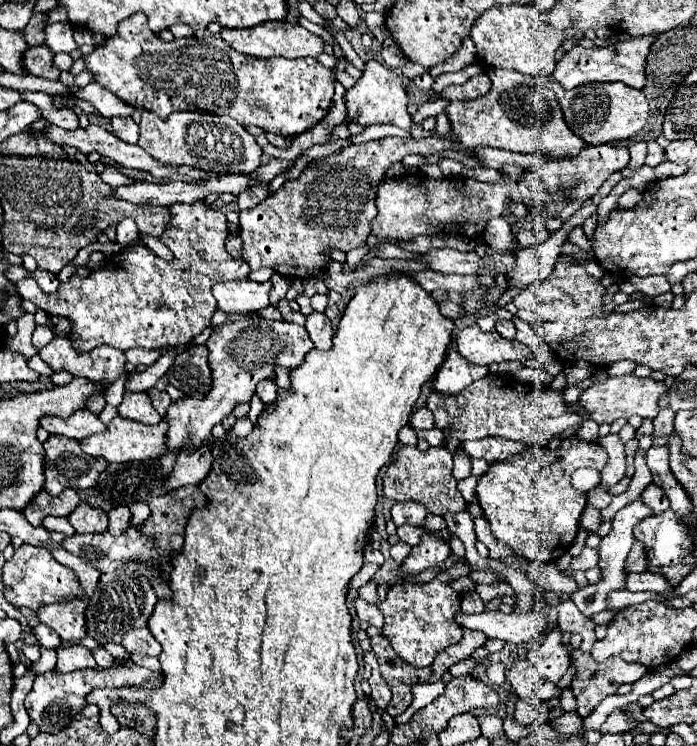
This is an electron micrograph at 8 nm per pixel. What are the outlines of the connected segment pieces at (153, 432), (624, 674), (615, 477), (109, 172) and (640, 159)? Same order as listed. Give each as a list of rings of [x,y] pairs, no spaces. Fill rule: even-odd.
[[[115,417],[107,429],[99,435],[91,435],[89,439],[81,439],[79,445],[83,453],[93,455],[93,457],[105,457],[109,463],[129,463],[129,461],[139,461],[139,459],[153,459],[165,451],[165,433],[167,425],[161,421],[159,425],[143,425],[135,423],[123,417]]]
[[[579,649],[571,651],[571,661],[569,663],[575,669],[571,689],[575,693],[577,713],[581,717],[587,717],[605,697],[617,693],[619,685],[633,683],[633,681],[641,679],[647,673],[647,667],[643,667],[641,663],[627,663],[621,657],[609,657],[605,661],[601,661],[601,663],[597,663],[595,659],[591,659],[591,653],[585,653],[585,651],[579,651]]]
[[[611,433],[599,438],[598,443],[603,445],[609,460],[609,463],[605,465],[605,469],[601,471],[601,483],[599,483],[599,487],[609,489],[609,487],[613,487],[615,483],[619,483],[625,477],[626,453],[624,444],[620,441],[617,434]]]
[[[105,167],[105,171],[101,173],[101,179],[103,179],[107,185],[111,185],[111,187],[119,187],[119,185],[129,185],[129,183],[133,183],[129,177],[121,175],[115,167]]]
[[[645,141],[633,143],[629,151],[631,151],[631,159],[629,159],[629,165],[621,171],[623,177],[631,177],[637,169],[641,169],[641,165],[645,163],[645,155],[647,155],[647,143]]]

